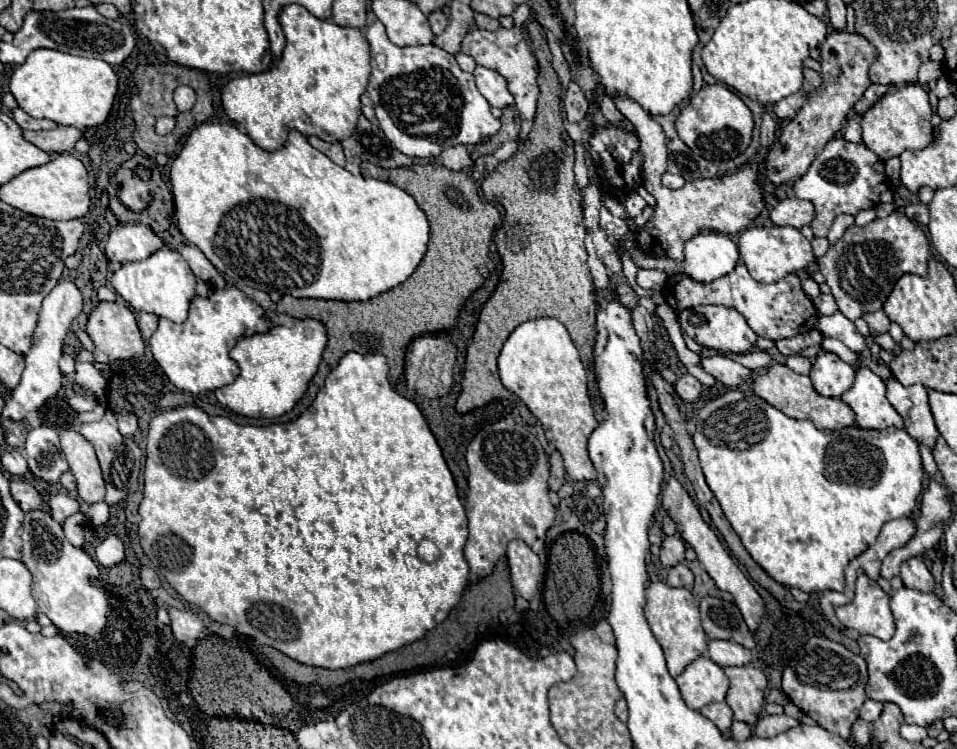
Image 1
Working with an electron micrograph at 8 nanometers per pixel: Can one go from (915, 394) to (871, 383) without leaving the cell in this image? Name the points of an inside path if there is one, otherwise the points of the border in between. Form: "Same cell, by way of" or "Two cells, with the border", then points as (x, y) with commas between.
Two cells, with the border (885, 380), (887, 399), (903, 418), (904, 430)

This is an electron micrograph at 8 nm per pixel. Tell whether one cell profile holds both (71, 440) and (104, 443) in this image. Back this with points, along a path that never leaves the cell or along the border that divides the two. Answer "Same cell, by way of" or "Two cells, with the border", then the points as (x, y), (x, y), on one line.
Two cells, with the border (77, 428), (79, 433), (85, 439), (88, 439), (95, 448), (106, 487), (104, 500)

